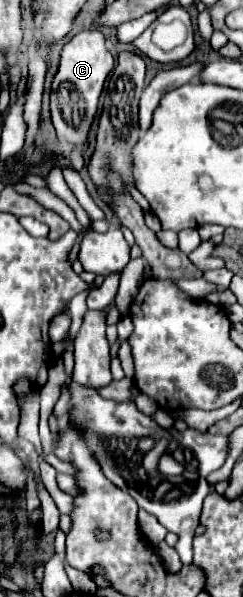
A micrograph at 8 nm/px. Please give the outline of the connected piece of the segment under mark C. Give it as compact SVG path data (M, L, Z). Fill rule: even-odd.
M83 30L63 46L59 68L51 84L51 120L57 130L57 136L77 146L85 142L93 116L97 112L105 78L111 70L113 70L113 56L111 52L107 52L103 32Z

